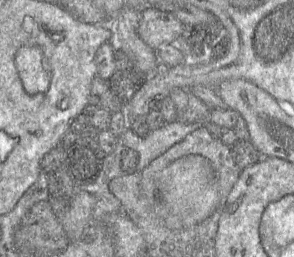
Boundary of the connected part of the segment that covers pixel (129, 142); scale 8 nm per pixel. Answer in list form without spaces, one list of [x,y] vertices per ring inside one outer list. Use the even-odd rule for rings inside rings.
[[[176,120],[175,122],[166,123],[160,129],[150,130],[145,137],[139,137],[132,130],[126,129],[118,137],[118,140],[123,146],[137,152],[137,171],[141,171],[151,161],[165,153],[176,143],[182,141],[189,133],[201,125],[201,123],[185,124]]]

